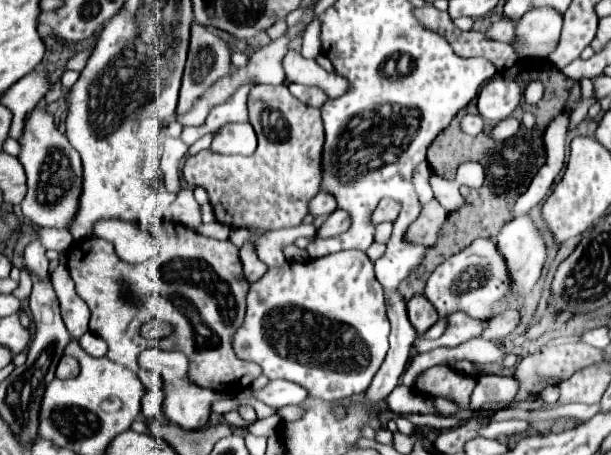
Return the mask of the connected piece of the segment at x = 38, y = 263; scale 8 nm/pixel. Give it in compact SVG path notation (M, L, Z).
M32 241L26 251L24 251L24 263L28 265L28 269L32 271L32 275L40 277L40 279L50 279L50 261L44 255L44 247L40 245L40 241Z

